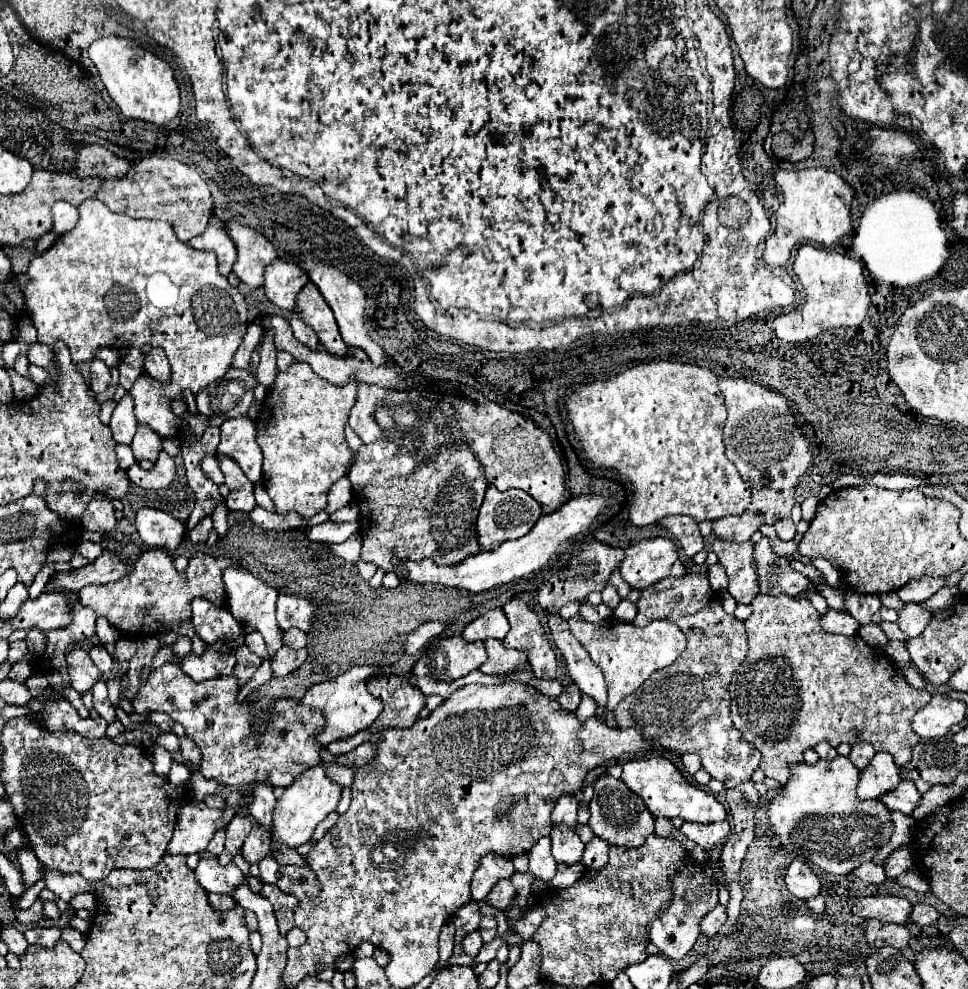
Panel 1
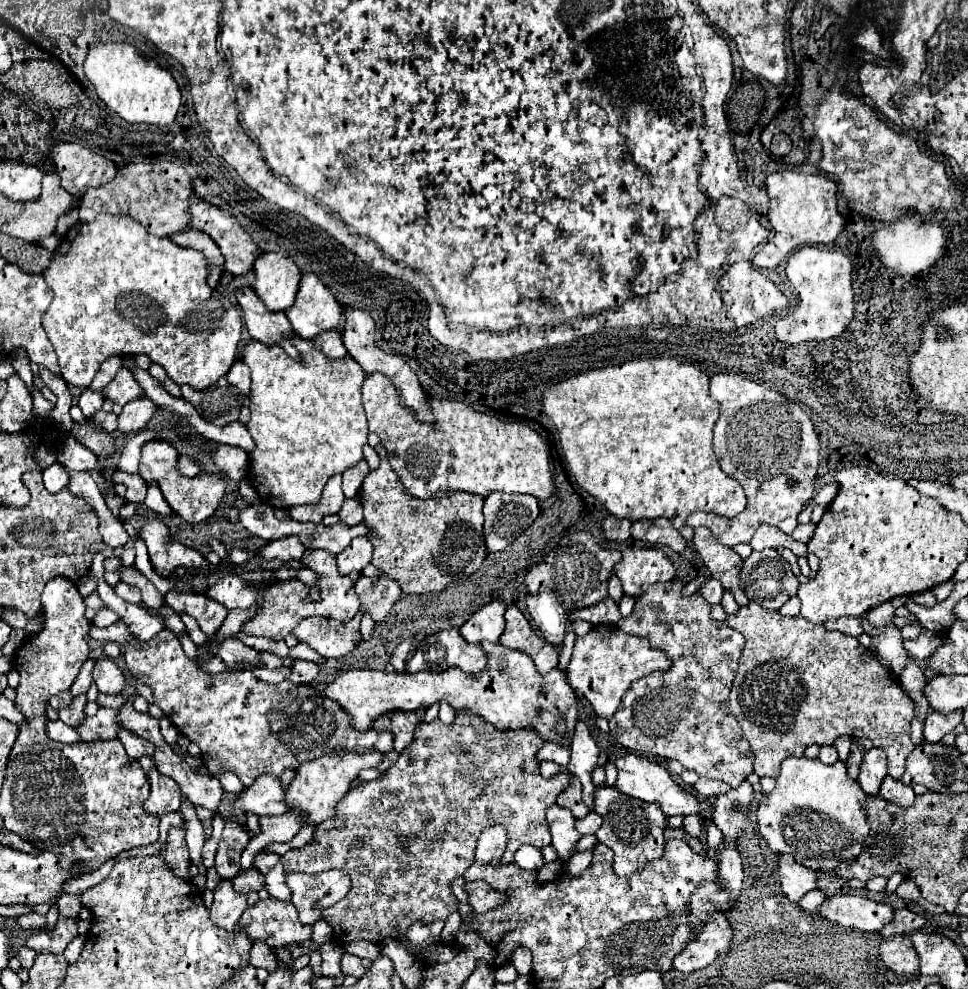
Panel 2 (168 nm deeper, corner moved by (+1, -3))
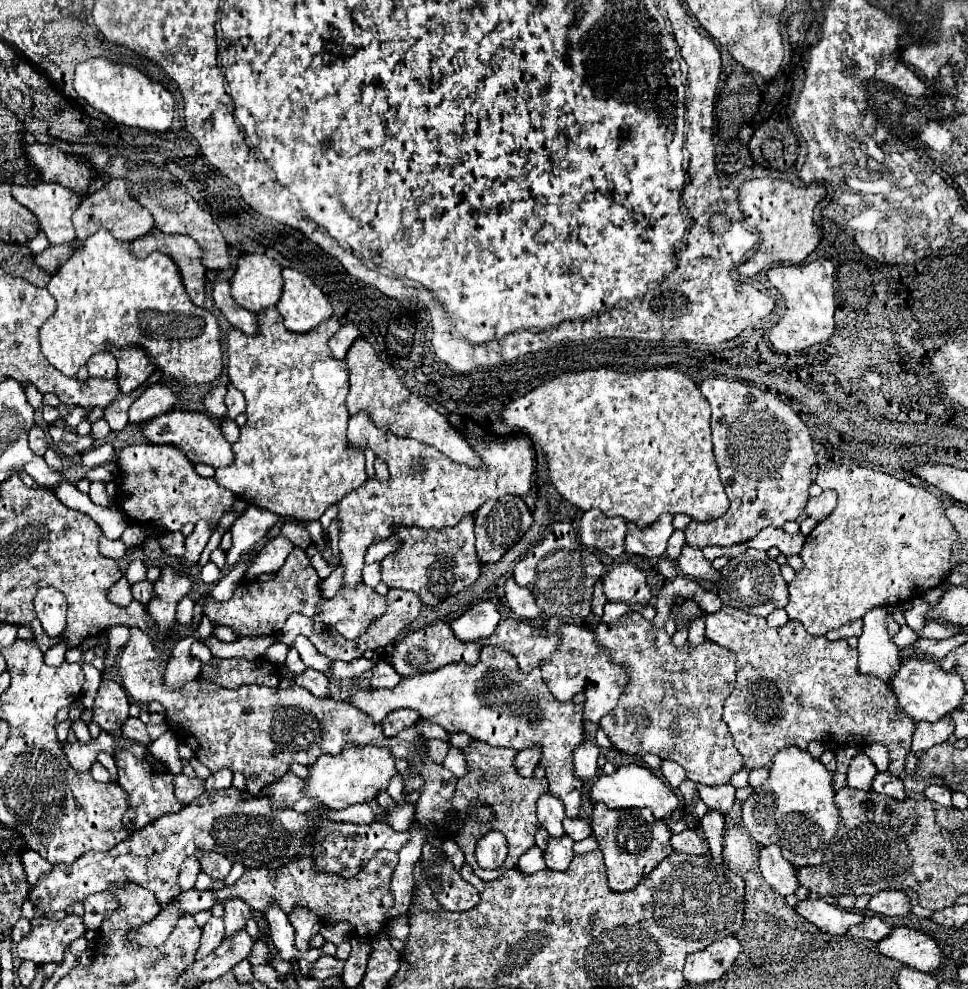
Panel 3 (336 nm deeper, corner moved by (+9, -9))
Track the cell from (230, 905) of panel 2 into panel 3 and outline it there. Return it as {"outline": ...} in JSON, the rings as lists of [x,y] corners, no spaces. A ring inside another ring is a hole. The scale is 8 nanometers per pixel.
{"outline":[[[211,917],[203,929],[203,937],[201,937],[201,945],[195,953],[195,959],[203,959],[205,955],[209,955],[211,951],[215,951],[221,941],[223,941],[225,929],[223,929],[223,919],[221,917]]]}

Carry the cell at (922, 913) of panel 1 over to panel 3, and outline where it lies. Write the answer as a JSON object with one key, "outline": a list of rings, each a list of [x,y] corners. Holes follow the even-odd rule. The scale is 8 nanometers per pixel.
{"outline":[[[867,915],[859,925],[849,927],[847,935],[851,937],[861,937],[861,939],[869,939],[869,941],[881,941],[883,937],[887,937],[891,933],[891,925],[887,921],[883,921],[879,915]]]}

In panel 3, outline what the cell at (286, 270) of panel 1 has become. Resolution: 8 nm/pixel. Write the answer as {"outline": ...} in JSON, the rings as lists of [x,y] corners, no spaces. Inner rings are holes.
{"outline":[[[241,255],[231,277],[231,297],[243,309],[257,313],[273,307],[283,291],[281,267],[265,255]]]}

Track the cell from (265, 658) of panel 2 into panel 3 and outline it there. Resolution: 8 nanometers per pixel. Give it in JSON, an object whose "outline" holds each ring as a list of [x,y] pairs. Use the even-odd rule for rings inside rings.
{"outline":[[[291,649],[289,651],[289,655],[287,655],[287,661],[285,661],[285,667],[287,669],[291,669],[295,675],[301,675],[307,667],[303,665],[303,661],[299,659],[299,653],[297,653],[297,649]]]}

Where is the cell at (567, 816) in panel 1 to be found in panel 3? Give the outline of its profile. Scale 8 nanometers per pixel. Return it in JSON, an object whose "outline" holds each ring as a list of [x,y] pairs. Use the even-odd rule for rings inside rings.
{"outline":[[[483,647],[481,649],[481,657],[477,665],[465,665],[465,663],[457,663],[457,665],[445,665],[433,673],[421,673],[415,677],[403,677],[401,683],[393,689],[369,689],[369,691],[357,691],[355,695],[351,695],[351,705],[355,705],[357,709],[365,711],[371,719],[383,721],[385,715],[389,715],[395,709],[413,709],[421,715],[421,719],[431,721],[441,725],[447,733],[467,733],[473,739],[479,739],[491,747],[509,747],[515,751],[523,751],[527,747],[541,747],[541,759],[539,765],[545,769],[545,777],[549,781],[549,791],[553,795],[557,795],[563,805],[565,805],[565,813],[567,817],[577,817],[579,813],[579,805],[581,805],[581,791],[583,791],[583,783],[581,779],[575,781],[575,769],[573,769],[573,751],[585,741],[585,729],[583,729],[583,703],[585,703],[585,695],[579,693],[575,695],[571,701],[557,701],[551,691],[547,689],[547,685],[541,679],[541,671],[533,669],[531,673],[521,673],[517,659],[501,649],[501,647]],[[523,697],[525,699],[519,699]],[[523,703],[529,703],[533,707],[523,709]]]}

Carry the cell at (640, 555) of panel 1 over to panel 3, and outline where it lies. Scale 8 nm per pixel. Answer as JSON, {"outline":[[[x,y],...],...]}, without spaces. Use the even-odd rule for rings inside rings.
{"outline":[[[621,563],[603,577],[603,589],[611,603],[647,605],[651,601],[651,589],[645,573],[633,563]]]}

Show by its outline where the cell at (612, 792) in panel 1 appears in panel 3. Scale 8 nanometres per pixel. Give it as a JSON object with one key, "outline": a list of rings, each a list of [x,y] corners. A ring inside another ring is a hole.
{"outline":[[[601,803],[601,805],[595,805],[593,809],[591,827],[593,827],[593,835],[597,837],[599,849],[605,855],[607,879],[613,891],[629,891],[637,887],[637,883],[647,873],[651,873],[667,855],[673,853],[673,847],[669,843],[671,829],[665,825],[665,821],[655,819],[653,811],[649,809],[609,811]]]}

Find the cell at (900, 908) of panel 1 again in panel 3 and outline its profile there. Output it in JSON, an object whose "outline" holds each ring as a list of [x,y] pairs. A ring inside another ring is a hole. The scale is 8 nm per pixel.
{"outline":[[[811,897],[799,901],[795,909],[804,919],[831,935],[843,935],[851,925],[861,923],[863,917],[857,911],[845,911],[841,907],[825,903],[823,899],[811,899]]]}

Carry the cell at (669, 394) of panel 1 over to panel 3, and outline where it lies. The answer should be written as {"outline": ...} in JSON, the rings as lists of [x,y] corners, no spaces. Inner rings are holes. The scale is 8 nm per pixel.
{"outline":[[[671,367],[647,369],[647,371],[637,371],[637,373],[617,373],[613,369],[587,369],[587,371],[579,371],[571,375],[561,375],[535,387],[527,395],[517,397],[501,413],[503,423],[507,423],[511,429],[525,431],[529,437],[533,437],[541,445],[543,455],[549,465],[549,479],[561,497],[565,497],[571,505],[579,507],[581,511],[589,511],[591,507],[595,507],[607,517],[621,517],[625,521],[633,521],[639,527],[649,527],[661,513],[671,513],[671,515],[683,513],[695,521],[711,521],[711,519],[721,517],[727,511],[729,501],[727,501],[723,483],[719,479],[719,469],[713,455],[709,417],[711,417],[711,407],[709,407],[709,401],[699,391],[699,387],[691,381],[691,377]]]}

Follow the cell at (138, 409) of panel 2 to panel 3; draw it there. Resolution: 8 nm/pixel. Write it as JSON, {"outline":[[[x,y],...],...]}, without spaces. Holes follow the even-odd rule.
{"outline":[[[155,383],[143,391],[143,395],[129,409],[129,423],[145,423],[157,415],[171,411],[179,403],[179,393],[167,383]]]}

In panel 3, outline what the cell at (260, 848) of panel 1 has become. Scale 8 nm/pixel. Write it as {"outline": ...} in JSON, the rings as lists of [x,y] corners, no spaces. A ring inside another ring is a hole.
{"outline":[[[231,899],[225,903],[225,939],[231,939],[237,931],[241,931],[247,925],[247,919],[251,917],[251,907],[241,899]]]}

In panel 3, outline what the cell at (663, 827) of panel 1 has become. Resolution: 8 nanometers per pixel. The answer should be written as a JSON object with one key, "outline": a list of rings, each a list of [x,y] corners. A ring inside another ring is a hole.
{"outline":[[[685,829],[679,835],[673,835],[671,837],[671,845],[679,853],[693,853],[693,855],[705,855],[705,853],[709,853],[709,847],[707,847],[705,839],[701,839],[691,829]]]}

